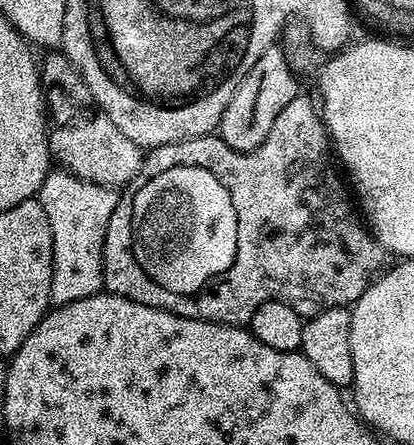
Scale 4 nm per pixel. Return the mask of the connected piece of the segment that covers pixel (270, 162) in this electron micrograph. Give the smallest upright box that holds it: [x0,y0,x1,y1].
[103,96,387,327]

